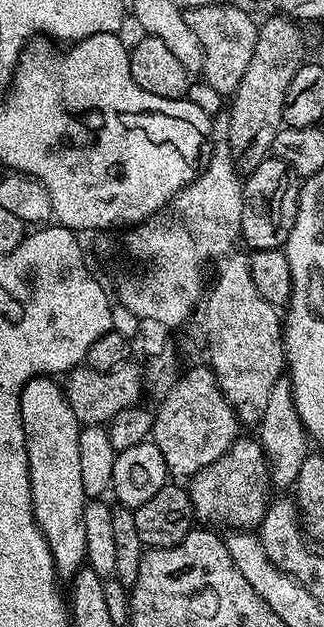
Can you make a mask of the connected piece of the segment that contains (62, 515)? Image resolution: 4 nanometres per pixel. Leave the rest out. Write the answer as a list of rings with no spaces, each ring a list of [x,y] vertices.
[[[50,375],[32,378],[22,388],[18,398],[28,451],[34,522],[40,527],[52,551],[59,578],[70,579],[83,568],[86,560],[84,511],[88,498],[80,477],[80,426],[65,388],[53,379]]]

